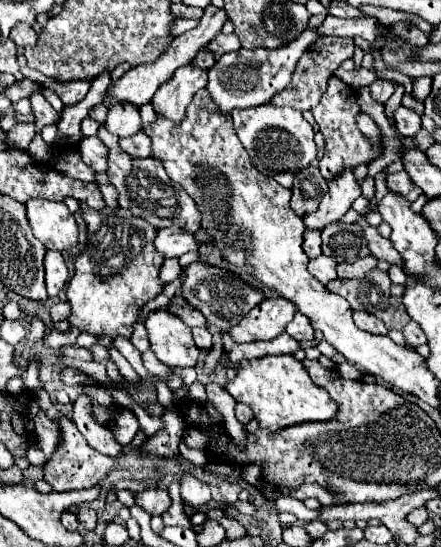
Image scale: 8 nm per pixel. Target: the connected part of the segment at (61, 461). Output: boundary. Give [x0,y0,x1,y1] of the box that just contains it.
[30,387,116,491]

